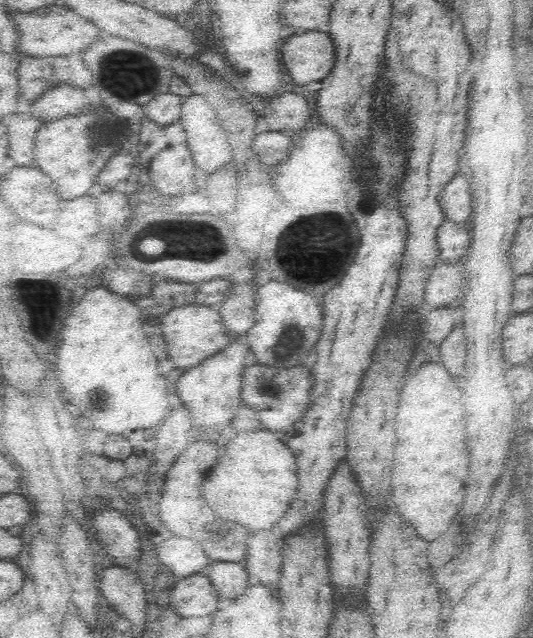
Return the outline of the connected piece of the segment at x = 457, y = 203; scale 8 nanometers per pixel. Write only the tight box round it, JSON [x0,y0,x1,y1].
[440,169,471,223]

